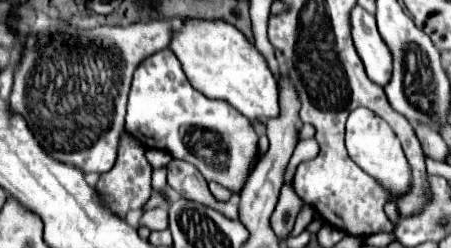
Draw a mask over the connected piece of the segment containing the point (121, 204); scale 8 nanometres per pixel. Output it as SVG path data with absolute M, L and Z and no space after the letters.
M123 133L113 169L103 173L95 187L97 187L99 197L113 197L113 203L107 207L113 213L117 213L117 217L121 219L125 219L129 209L141 209L147 203L147 199L151 197L151 165L145 159L145 147L129 133Z

